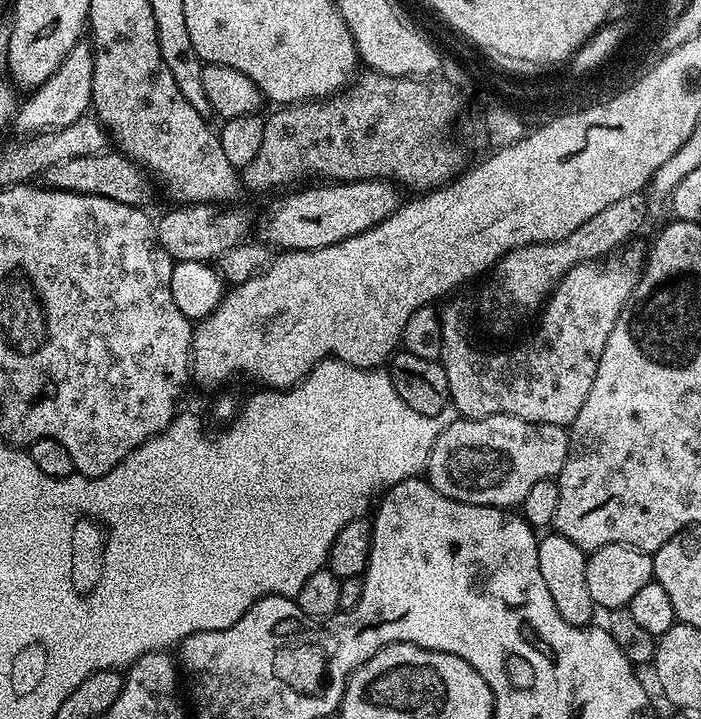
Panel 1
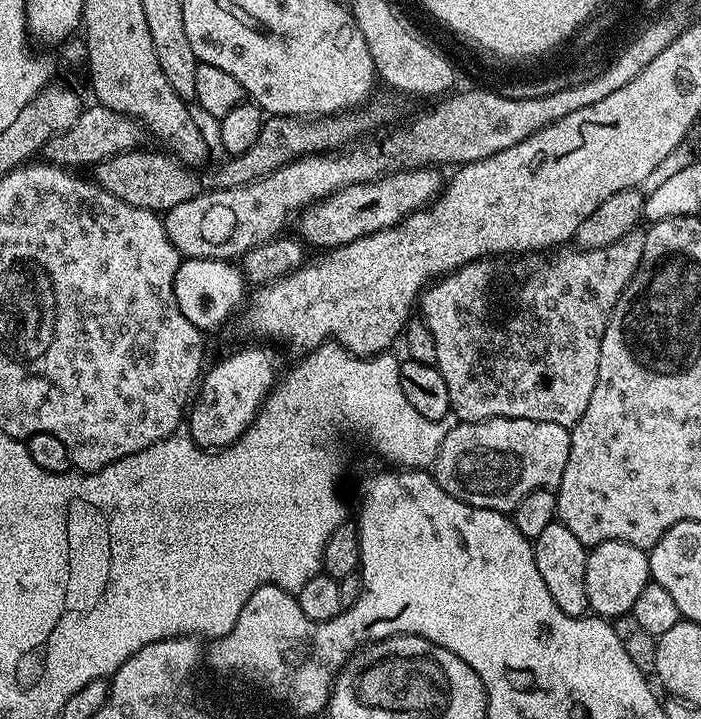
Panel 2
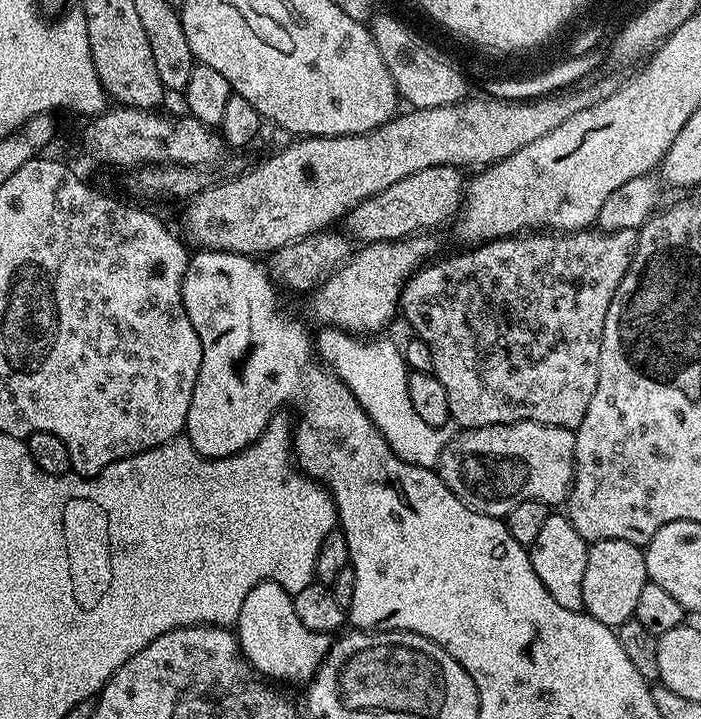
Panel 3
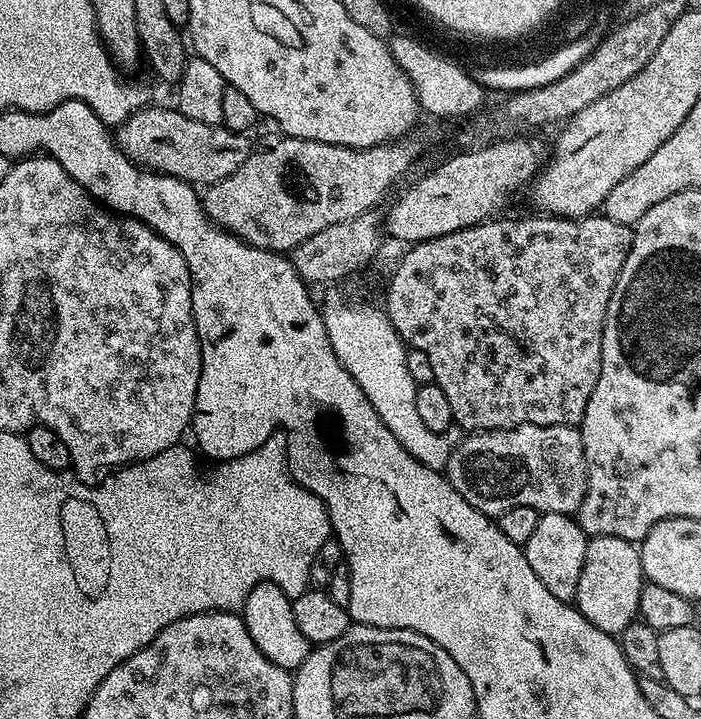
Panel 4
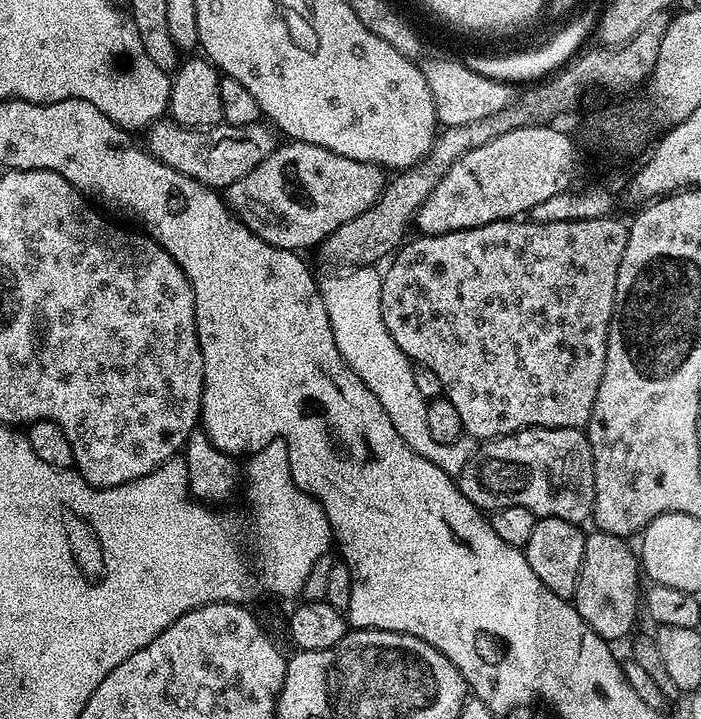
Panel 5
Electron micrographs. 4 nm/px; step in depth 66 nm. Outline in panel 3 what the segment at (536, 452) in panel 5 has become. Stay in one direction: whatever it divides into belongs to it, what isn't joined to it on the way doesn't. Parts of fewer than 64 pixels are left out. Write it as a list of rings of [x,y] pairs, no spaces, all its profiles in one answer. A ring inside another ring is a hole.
[[[523,420],[513,424],[495,424],[485,428],[469,428],[457,431],[456,437],[442,450],[438,475],[449,492],[468,507],[488,516],[507,517],[518,502],[537,500],[549,506],[563,505],[572,488],[572,475],[576,472],[574,446],[576,434],[573,429],[559,428],[553,424],[539,424]]]

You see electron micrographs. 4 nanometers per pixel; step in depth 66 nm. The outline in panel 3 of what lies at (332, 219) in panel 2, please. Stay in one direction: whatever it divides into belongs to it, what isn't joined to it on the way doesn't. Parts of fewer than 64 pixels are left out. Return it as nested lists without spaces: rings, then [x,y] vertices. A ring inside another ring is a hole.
[[[450,164],[418,170],[418,174],[410,174],[402,178],[402,182],[386,186],[386,190],[350,209],[342,221],[343,227],[353,241],[360,240],[364,244],[377,244],[380,240],[402,240],[427,233],[427,228],[436,228],[447,220],[449,223],[460,211],[466,187],[464,175],[461,169]]]

